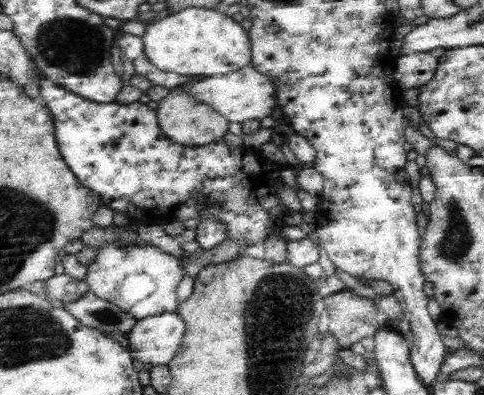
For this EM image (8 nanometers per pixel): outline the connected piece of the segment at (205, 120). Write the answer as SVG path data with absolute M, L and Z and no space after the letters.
M187 83L182 84L182 87L173 88L158 104L156 113L161 132L170 141L188 147L207 146L211 145L212 142L223 139L223 136L229 130L229 120L222 117L209 105L196 101L195 98L191 97L185 91Z

